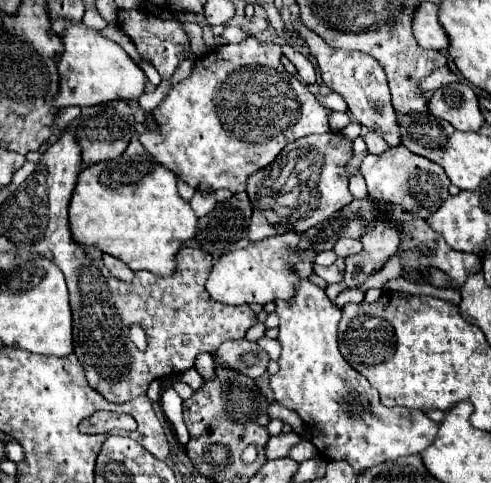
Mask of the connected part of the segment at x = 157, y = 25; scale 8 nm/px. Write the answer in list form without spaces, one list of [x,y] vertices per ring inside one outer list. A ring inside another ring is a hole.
[[[119,10],[117,24],[133,40],[141,58],[151,62],[163,80],[169,80],[175,74],[177,66],[189,52],[189,34],[183,30],[183,26],[177,20],[161,20],[159,16],[141,10]]]

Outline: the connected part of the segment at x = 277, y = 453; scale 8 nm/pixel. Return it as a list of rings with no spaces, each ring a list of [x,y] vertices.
[[[289,432],[289,434],[279,434],[279,436],[273,436],[269,442],[267,442],[267,458],[285,458],[289,454],[289,450],[301,442],[301,436],[295,434],[295,432]]]

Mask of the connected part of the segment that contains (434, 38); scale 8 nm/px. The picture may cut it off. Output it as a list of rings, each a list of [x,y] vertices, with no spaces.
[[[421,2],[413,12],[413,36],[425,50],[445,50],[449,38],[437,20],[437,6]]]

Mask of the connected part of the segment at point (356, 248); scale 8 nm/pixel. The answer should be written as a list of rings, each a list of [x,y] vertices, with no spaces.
[[[339,238],[335,244],[335,254],[341,258],[347,258],[351,254],[359,254],[361,252],[361,242],[353,240],[353,238]]]

